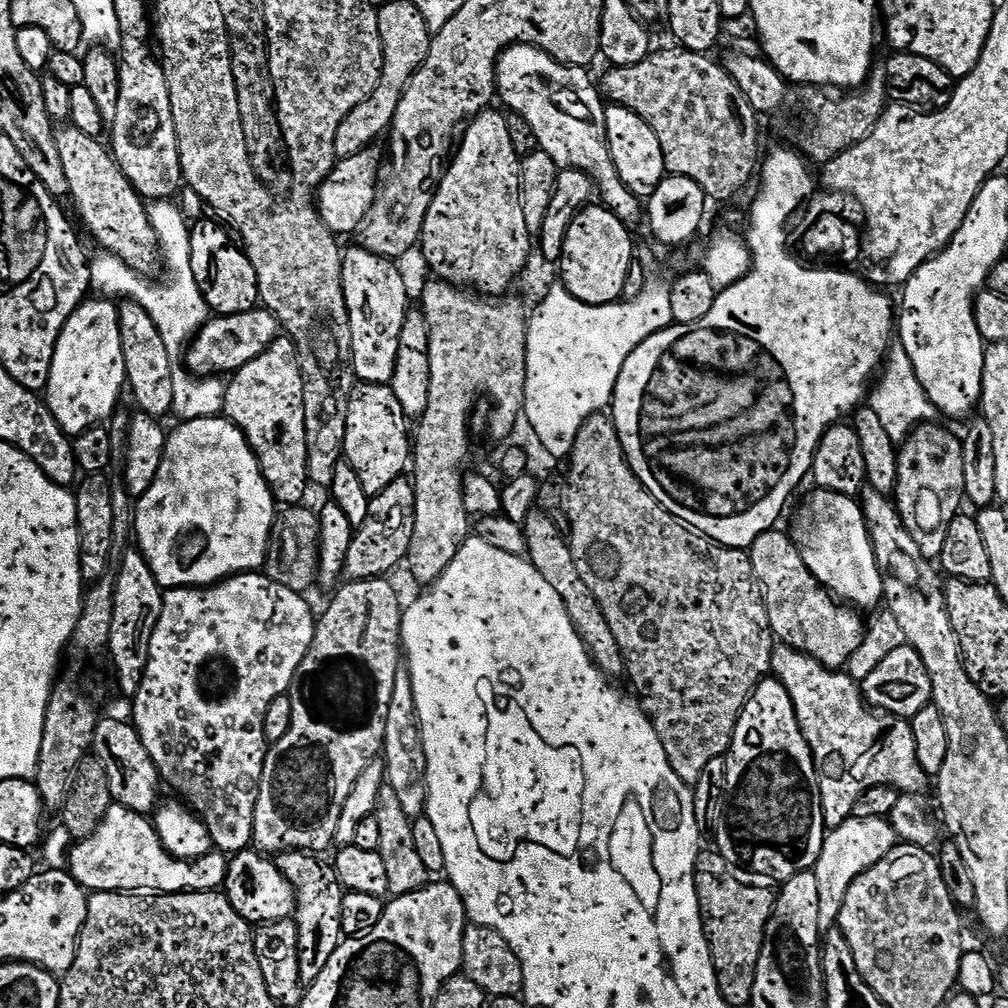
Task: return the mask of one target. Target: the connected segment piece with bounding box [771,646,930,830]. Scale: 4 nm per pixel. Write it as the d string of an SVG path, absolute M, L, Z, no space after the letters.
M783 646L777 647L772 654L771 675L780 680L786 688L786 694L794 702L794 710L798 718L798 726L806 738L816 763L816 773L820 783L822 798L822 814L825 829L831 830L842 826L844 820L852 816L854 806L858 802L864 788L890 787L901 794L924 794L930 788L930 778L926 770L918 762L918 750L914 750L914 734L911 723L901 717L877 714L869 708L857 681L840 670L823 668L816 660Z

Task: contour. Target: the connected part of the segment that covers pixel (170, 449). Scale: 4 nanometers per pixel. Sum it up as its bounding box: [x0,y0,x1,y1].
[134,416,278,589]

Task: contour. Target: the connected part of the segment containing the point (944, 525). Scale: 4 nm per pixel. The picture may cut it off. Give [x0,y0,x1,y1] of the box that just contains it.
[894,422,965,558]

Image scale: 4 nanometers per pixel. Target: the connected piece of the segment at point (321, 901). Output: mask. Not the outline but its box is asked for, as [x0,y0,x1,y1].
[274,850,346,986]

